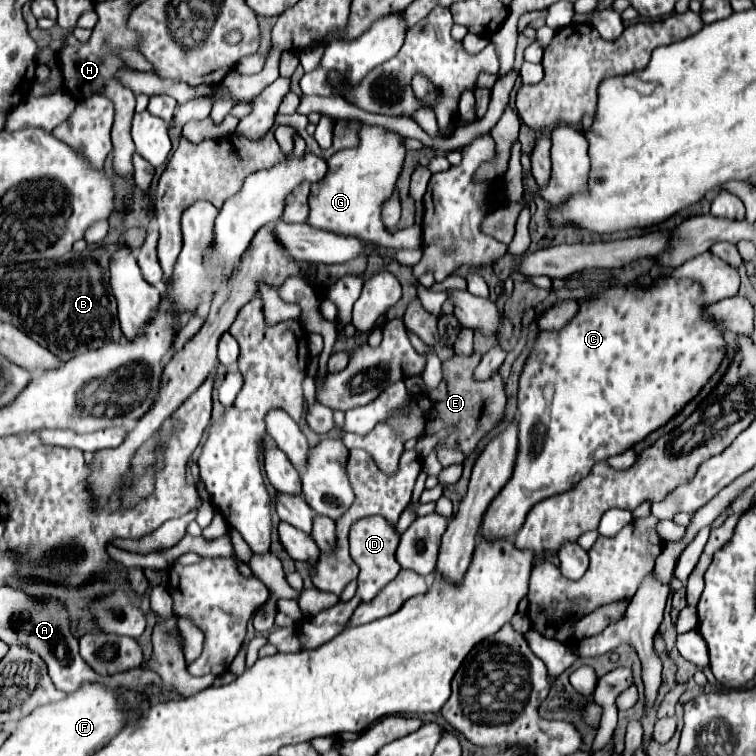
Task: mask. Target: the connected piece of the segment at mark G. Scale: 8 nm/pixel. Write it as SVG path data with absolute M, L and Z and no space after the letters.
M359 126L359 144L355 148L337 150L327 160L327 174L321 182L311 186L309 194L309 218L307 224L333 230L337 234L353 234L366 244L381 244L395 248L420 248L423 245L422 227L414 225L414 231L388 232L381 222L381 204L391 196L393 186L403 170L407 156L405 136L391 132L383 126Z

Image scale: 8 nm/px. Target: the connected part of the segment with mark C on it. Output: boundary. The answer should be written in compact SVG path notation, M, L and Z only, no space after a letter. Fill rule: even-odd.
M661 278L649 290L637 290L637 288L611 288L611 290L605 290L599 300L591 300L591 302L581 304L577 316L567 326L563 326L559 332L541 332L539 334L537 344L533 346L531 356L525 362L525 368L523 368L523 374L521 374L521 380L519 380L519 412L521 412L521 418L519 418L519 440L521 440L521 446L519 446L515 470L513 470L511 480L495 496L495 500L489 504L489 508L487 508L485 516L483 516L481 536L485 540L493 542L493 540L501 540L501 538L513 536L523 526L529 508L533 508L539 500L549 498L553 494L559 494L563 490L571 490L591 470L591 466L595 462L605 460L611 454L621 454L629 446L633 446L639 440L643 440L649 432L653 432L655 428L665 424L669 418L673 418L705 386L707 378L715 372L715 368L719 366L719 362L723 358L723 336L721 336L721 328L719 326L713 326L709 320L701 318L701 312L703 312L701 288L695 282ZM557 420L573 420L573 422L569 422L557 434Z

